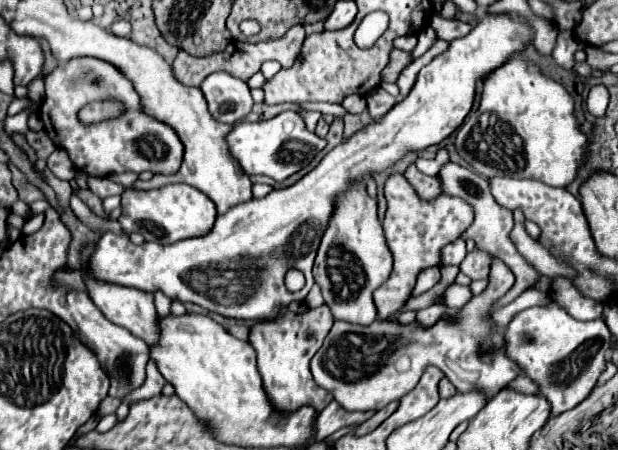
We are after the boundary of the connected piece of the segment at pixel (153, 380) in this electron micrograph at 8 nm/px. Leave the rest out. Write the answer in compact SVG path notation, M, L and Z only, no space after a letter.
M150 360L150 362L148 362L148 378L146 378L146 382L144 382L138 390L134 390L134 392L130 392L130 394L126 394L126 396L122 398L122 404L120 404L118 410L116 410L118 420L124 420L124 418L126 418L128 410L130 410L130 404L142 402L142 400L148 400L148 398L152 398L152 396L162 394L164 384L166 384L164 376L158 374L158 368L156 368L154 360Z

